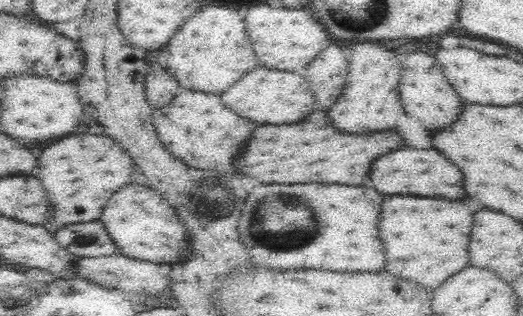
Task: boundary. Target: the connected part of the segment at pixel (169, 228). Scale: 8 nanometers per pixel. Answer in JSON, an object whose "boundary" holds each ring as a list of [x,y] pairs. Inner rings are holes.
{"boundary":[[[136,177],[110,194],[95,220],[102,224],[115,248],[124,256],[149,262],[162,270],[169,270],[178,262],[182,264],[188,256],[190,241],[184,223],[152,187]]]}

